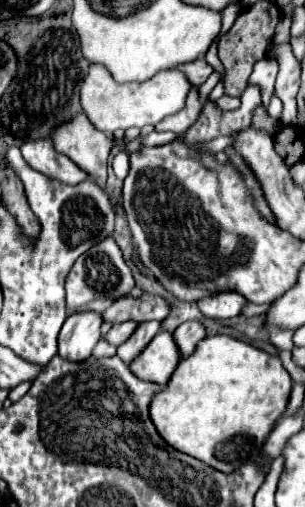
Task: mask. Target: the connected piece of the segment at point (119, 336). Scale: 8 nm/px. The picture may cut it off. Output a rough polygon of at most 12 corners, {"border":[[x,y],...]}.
{"border":[[136,321],[116,323],[104,335],[118,347],[134,333]]}

